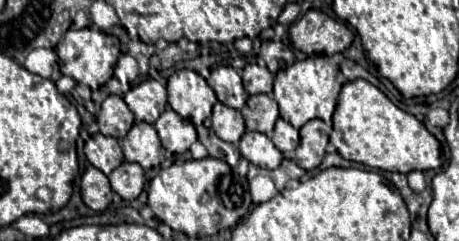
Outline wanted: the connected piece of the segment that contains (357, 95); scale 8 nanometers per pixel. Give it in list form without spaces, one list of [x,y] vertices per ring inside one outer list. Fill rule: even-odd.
[[[364,79],[350,81],[342,87],[334,111],[334,131],[330,133],[330,143],[344,159],[382,171],[410,173],[438,169],[442,165],[440,143],[432,133],[428,133],[424,123],[398,109],[378,87]]]

